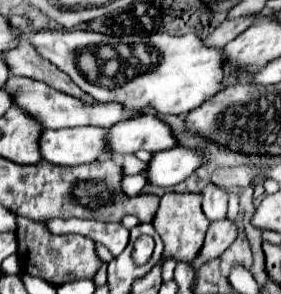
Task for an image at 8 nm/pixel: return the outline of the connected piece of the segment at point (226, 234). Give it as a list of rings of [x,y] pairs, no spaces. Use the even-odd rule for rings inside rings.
[[[218,220],[212,222],[208,228],[208,236],[206,242],[200,250],[200,254],[196,256],[196,260],[192,262],[194,270],[200,270],[204,264],[208,264],[214,258],[220,258],[222,252],[236,240],[236,226],[230,220]]]

